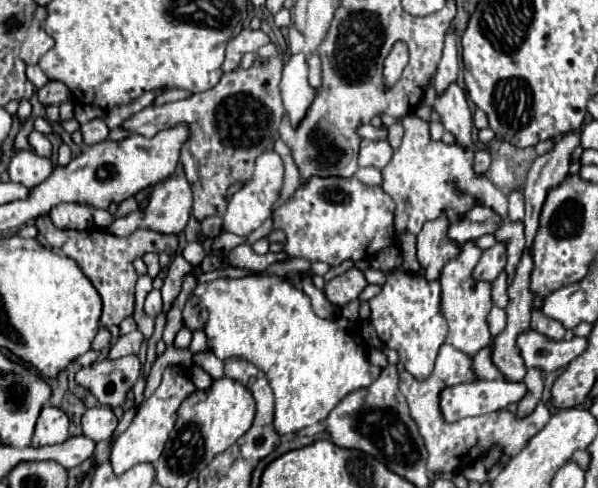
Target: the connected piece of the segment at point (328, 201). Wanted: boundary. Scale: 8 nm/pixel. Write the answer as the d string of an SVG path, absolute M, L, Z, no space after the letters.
M311 177L273 213L273 227L285 231L287 243L283 253L287 253L289 259L301 257L311 263L323 261L327 265L339 265L347 259L359 261L373 257L393 245L393 213L395 201L381 187L363 185L355 177Z

